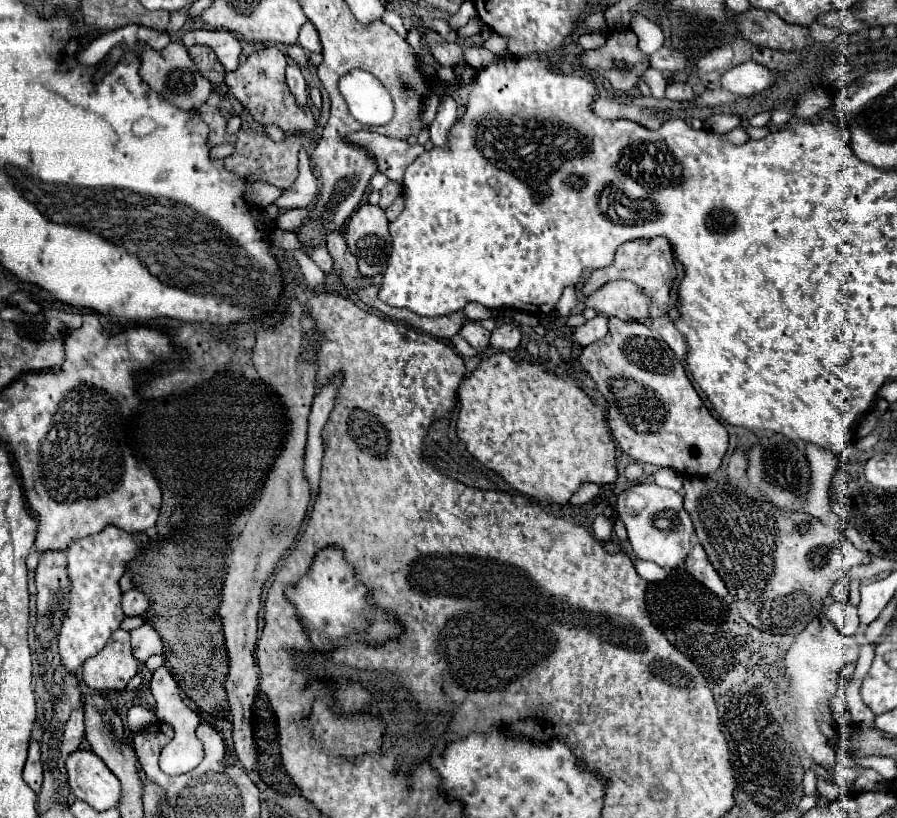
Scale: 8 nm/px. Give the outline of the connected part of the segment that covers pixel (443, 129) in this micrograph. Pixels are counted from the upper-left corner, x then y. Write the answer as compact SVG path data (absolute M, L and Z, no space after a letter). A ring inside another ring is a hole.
M450 95L440 97L436 119L430 125L430 139L432 139L434 147L446 147L446 137L456 121L456 117L458 117L458 113L456 113L454 97L450 97Z

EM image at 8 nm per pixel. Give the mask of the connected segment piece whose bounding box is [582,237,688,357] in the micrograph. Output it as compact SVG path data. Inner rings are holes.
M654 237L654 239L648 239L648 243L646 243L646 239L634 239L634 241L622 243L614 255L614 263L610 267L594 271L590 275L590 279L584 283L582 293L592 295L596 289L600 289L602 285L606 285L608 281L614 281L614 279L628 279L646 291L646 295L652 299L652 322L655 333L678 357L686 357L688 345L682 339L682 335L678 333L674 322L668 317L670 293L674 289L674 279L676 279L676 263L674 263L672 247L666 241L666 237Z

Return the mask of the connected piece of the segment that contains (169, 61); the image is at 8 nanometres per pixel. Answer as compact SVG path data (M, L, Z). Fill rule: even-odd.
M170 43L164 51L154 51L152 47L142 49L142 67L140 67L142 79L158 91L162 97L166 97L170 103L174 103L180 109L200 109L202 103L208 101L212 83L200 75L198 67L194 67L194 61L188 55L188 49L180 43Z

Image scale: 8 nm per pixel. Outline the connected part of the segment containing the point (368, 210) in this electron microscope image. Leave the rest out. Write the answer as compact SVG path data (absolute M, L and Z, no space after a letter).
M360 205L348 221L346 241L350 251L358 257L360 275L378 277L388 263L392 243L386 213L378 205Z

